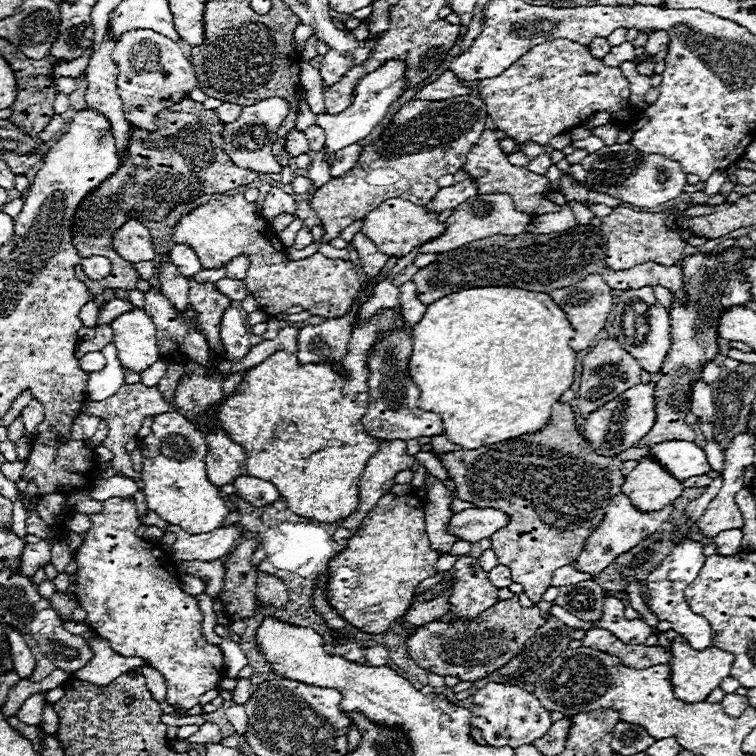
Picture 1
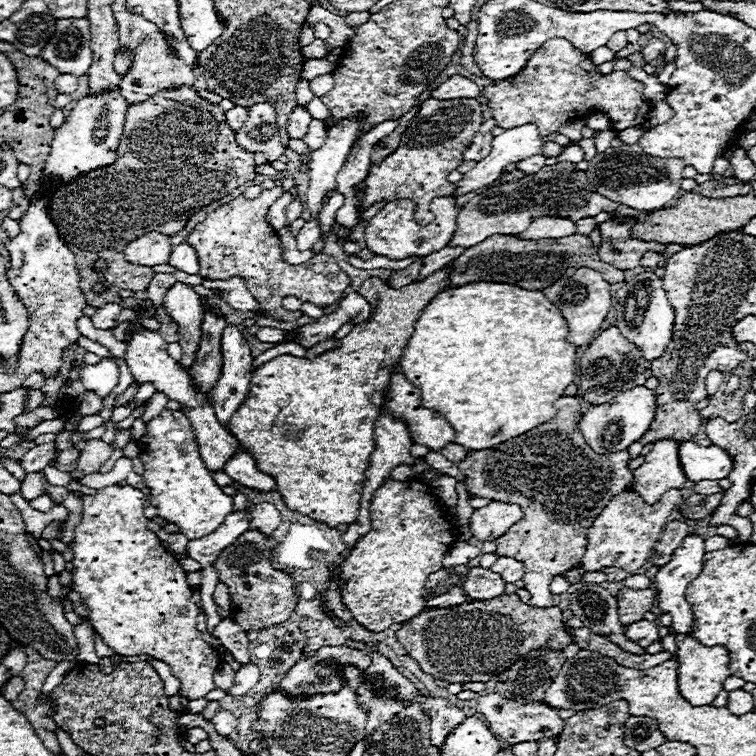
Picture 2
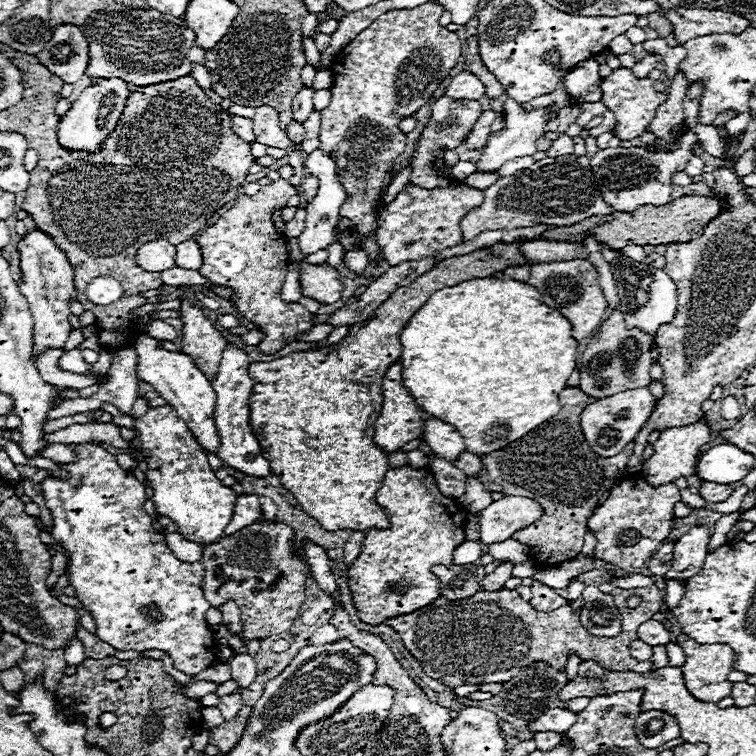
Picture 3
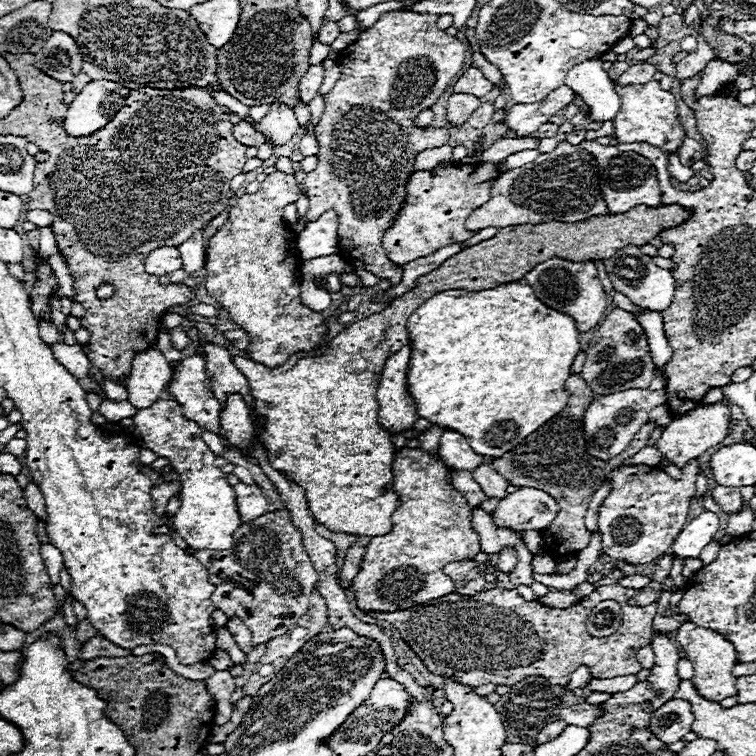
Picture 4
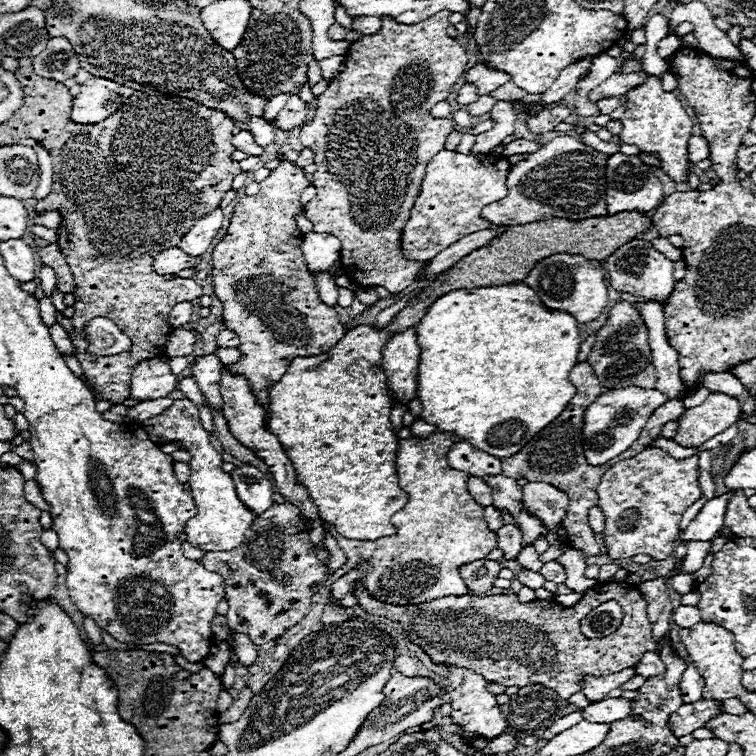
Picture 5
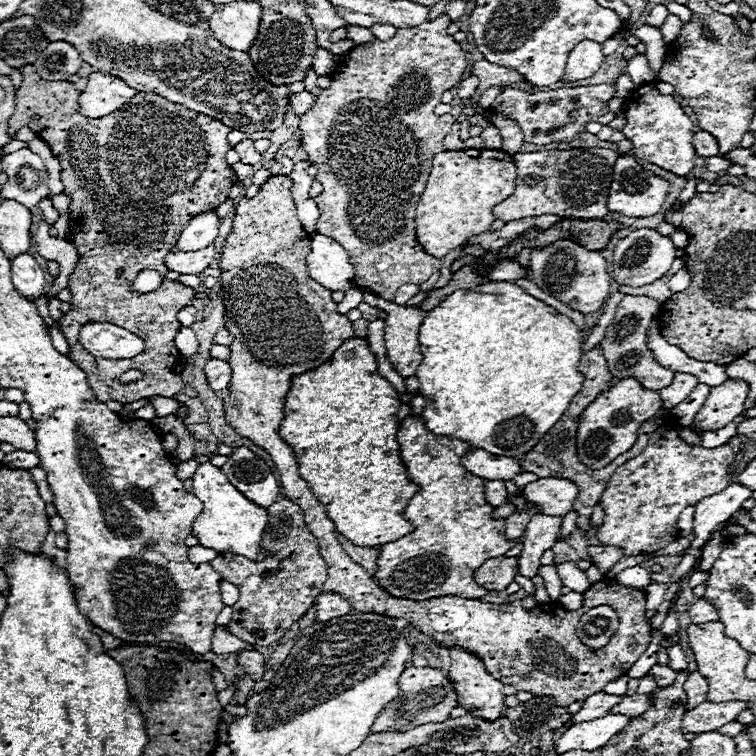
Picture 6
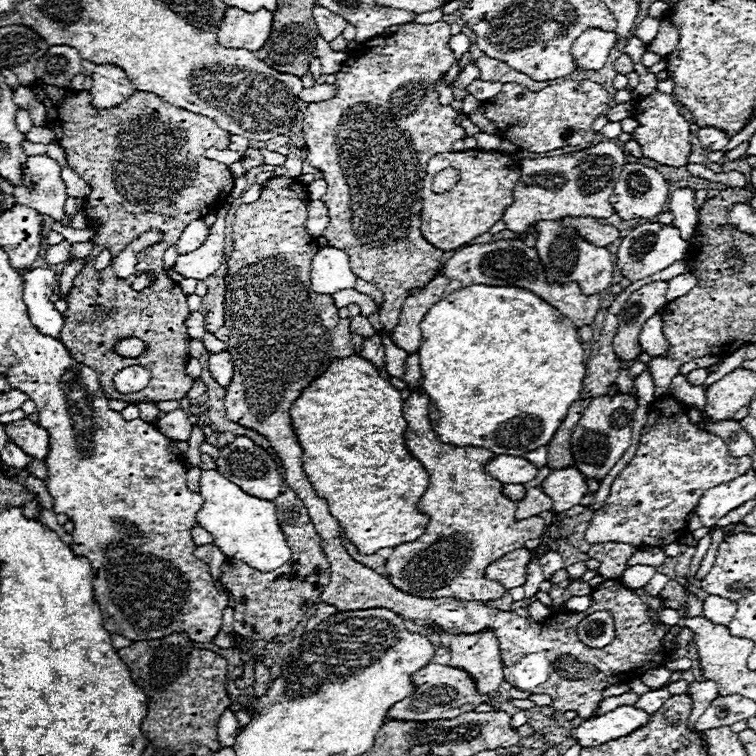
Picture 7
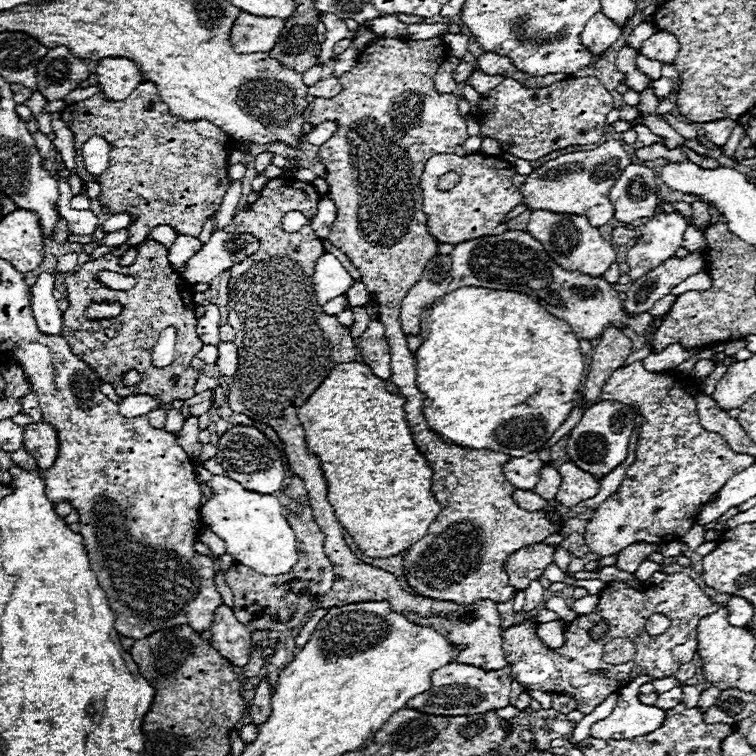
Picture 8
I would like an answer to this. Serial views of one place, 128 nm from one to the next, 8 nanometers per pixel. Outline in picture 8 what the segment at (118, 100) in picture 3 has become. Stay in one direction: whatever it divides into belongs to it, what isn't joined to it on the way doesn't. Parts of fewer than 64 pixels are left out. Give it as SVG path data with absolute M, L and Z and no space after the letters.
M102 58L96 66L98 86L108 100L126 100L140 84L140 68L132 60L124 58Z

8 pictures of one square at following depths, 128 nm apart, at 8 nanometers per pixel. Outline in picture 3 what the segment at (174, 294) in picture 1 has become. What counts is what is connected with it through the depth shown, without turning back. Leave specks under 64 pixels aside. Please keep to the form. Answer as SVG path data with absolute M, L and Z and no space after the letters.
M188 300L180 304L180 320L184 322L180 344L182 352L192 356L194 364L198 364L208 380L214 380L222 360L222 352L228 342L202 314L202 310L192 306Z

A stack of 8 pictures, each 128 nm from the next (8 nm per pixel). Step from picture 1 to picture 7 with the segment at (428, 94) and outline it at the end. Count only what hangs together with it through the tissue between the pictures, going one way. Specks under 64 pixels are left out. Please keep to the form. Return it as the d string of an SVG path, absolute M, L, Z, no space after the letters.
M482 56L474 64L478 66L480 76L484 80L500 80L502 84L506 84L506 82L518 82L518 84L524 84L528 90L542 90L542 88L550 86L548 80L544 80L544 82L532 80L530 76L526 76L526 74L516 72L514 68L510 68L506 62L490 58L490 56Z

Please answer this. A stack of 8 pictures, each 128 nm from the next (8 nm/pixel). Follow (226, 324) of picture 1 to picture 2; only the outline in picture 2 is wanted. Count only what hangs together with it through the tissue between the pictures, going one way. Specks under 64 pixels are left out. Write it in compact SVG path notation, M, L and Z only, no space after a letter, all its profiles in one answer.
M226 326L224 334L222 334L222 372L220 378L216 380L216 384L210 390L210 398L214 400L214 412L216 418L220 420L220 424L226 428L228 420L232 418L232 414L244 404L244 400L250 394L250 380L252 380L252 356L250 356L250 346L248 342L242 338L242 332L238 326Z

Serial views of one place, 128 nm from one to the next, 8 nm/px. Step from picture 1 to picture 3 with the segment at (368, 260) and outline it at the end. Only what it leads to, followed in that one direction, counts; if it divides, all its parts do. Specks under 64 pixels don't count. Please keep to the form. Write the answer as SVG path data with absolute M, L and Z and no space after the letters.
M524 240L504 244L496 242L488 248L480 248L466 256L452 256L438 262L430 272L418 276L410 286L398 288L376 312L372 320L350 326L350 332L336 344L310 350L294 352L272 362L254 362L248 366L250 378L254 380L254 390L250 396L250 424L262 448L263 456L270 462L272 474L282 480L282 486L294 494L300 508L324 524L328 530L362 530L388 528L390 520L384 508L374 500L374 494L380 490L386 472L390 470L388 454L374 442L374 422L382 408L382 378L394 360L402 354L400 330L418 312L420 306L432 296L432 292L462 284L474 278L492 278L494 272L506 270L508 266L526 266L528 258L520 252Z

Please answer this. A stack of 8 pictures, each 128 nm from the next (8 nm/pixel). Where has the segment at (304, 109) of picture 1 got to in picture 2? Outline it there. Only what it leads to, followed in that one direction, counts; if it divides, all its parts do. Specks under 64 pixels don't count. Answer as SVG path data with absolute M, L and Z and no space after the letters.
M300 78L300 84L298 84L298 88L296 88L296 100L298 100L298 104L308 104L308 100L312 100L312 90L310 90L310 80L306 80L306 78Z

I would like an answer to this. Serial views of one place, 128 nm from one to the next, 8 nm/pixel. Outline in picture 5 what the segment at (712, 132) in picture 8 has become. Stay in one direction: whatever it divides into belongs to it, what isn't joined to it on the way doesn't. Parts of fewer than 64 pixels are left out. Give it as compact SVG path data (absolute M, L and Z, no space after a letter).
M692 136L690 144L688 144L688 158L690 160L706 160L710 156L710 148L708 148L708 140L704 136Z

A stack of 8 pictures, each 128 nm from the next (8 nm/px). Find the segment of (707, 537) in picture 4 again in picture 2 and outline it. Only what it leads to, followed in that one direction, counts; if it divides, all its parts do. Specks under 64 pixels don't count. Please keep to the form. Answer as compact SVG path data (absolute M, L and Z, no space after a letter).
M688 534L682 542L680 548L676 548L670 556L670 562L658 570L652 586L656 588L656 596L658 596L658 608L662 612L668 612L674 618L674 632L676 634L688 634L690 632L690 624L692 624L692 612L690 612L690 604L684 598L686 586L700 574L702 570L702 558L704 558L706 550L704 550L704 538L696 536L696 534Z

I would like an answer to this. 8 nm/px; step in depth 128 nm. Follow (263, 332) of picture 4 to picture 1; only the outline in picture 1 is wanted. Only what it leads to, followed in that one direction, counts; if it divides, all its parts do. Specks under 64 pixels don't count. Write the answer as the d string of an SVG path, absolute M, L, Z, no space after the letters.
M242 194L225 196L198 206L180 220L174 228L172 240L194 248L204 270L226 266L232 258L244 254L252 264L252 296L262 312L272 316L288 310L292 304L298 304L314 316L338 318L350 310L362 286L354 264L348 260L330 260L318 252L302 262L288 260L286 248L270 228L268 220L256 212L255 203L247 202Z

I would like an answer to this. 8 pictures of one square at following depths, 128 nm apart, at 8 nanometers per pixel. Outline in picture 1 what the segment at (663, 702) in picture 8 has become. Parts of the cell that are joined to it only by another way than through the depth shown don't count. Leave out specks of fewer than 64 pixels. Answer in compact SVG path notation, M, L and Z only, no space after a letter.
M494 682L486 684L472 696L470 714L470 724L484 732L484 738L490 746L516 748L520 744L530 744L536 738L544 736L552 726L550 712L536 700L534 694L524 692L518 686L504 686Z

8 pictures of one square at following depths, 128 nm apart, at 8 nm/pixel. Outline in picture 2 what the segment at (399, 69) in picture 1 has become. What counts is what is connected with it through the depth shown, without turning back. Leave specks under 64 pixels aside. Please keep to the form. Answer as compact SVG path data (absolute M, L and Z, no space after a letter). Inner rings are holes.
M314 96L314 98L308 102L308 112L310 112L312 118L318 118L318 120L326 120L326 118L330 118L326 104L324 104L318 96ZM342 120L328 132L328 140L324 142L324 146L310 152L306 206L312 210L312 214L320 212L330 190L338 192L336 174L346 162L350 146L358 138L358 130L360 124L356 120Z

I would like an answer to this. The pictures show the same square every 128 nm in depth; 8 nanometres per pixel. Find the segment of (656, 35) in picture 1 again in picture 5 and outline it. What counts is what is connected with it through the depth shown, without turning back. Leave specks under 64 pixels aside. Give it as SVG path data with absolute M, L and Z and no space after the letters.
M630 72L630 74L614 74L614 76L610 76L608 80L604 80L598 88L594 88L594 90L590 90L590 94L588 94L588 98L590 98L590 102L598 102L598 100L602 100L602 98L610 98L610 96L622 96L622 94L626 94L628 90L632 90L632 88L636 88L636 86L640 86L640 84L644 84L644 80L648 78L648 74L646 72Z

